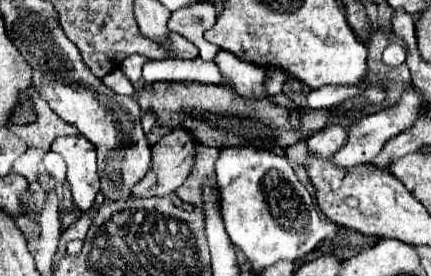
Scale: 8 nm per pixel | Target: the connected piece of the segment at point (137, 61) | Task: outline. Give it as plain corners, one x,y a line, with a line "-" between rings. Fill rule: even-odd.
133,54
131,57
127,57
123,63
121,63
121,71
127,76
127,78
132,82
135,83
141,78
141,74
133,74
135,71
141,70
143,65
148,61
149,59
145,56
139,55
139,54

